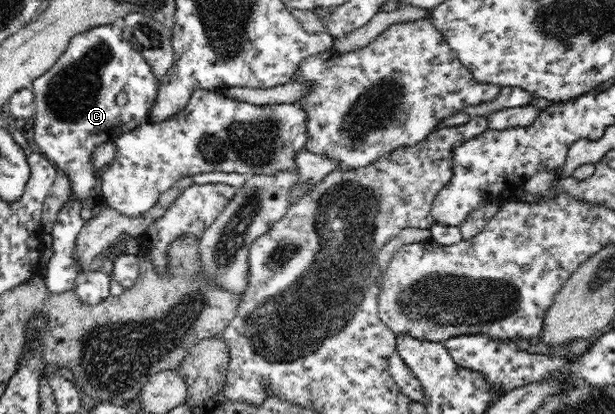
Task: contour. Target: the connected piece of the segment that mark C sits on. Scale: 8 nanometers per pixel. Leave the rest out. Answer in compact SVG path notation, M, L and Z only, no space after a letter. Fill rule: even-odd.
M118 18L113 23L97 24L80 34L73 35L65 47L63 54L54 66L33 82L32 91L35 94L36 110L32 116L34 138L41 153L55 163L59 173L70 178L70 196L68 202L58 212L58 218L52 228L52 246L54 250L46 266L45 284L49 294L62 294L74 289L74 282L80 276L77 263L73 260L73 245L77 234L82 230L85 220L81 215L81 202L98 192L100 173L94 170L90 162L91 154L104 142L115 142L125 132L134 130L140 124L147 122L154 99L157 97L158 81L153 76L150 65L144 56L123 37L124 19Z

